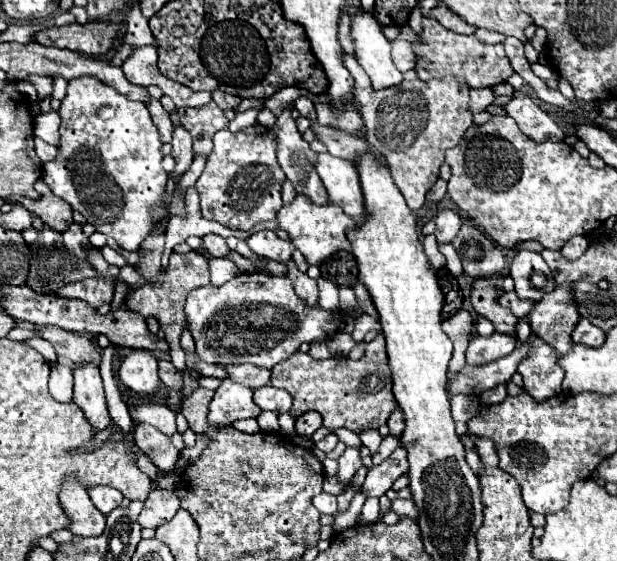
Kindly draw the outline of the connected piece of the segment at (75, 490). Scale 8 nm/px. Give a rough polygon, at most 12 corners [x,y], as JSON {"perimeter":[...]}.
{"perimeter":[[65,477],[59,503],[67,529],[101,535],[105,515],[95,509],[77,477]]}

